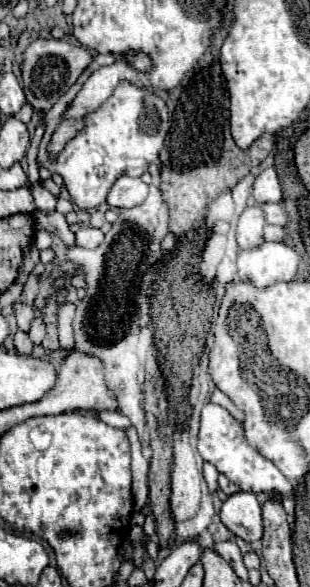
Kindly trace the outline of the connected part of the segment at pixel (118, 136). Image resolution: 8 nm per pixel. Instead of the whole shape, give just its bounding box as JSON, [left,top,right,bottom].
[37,53,169,211]

